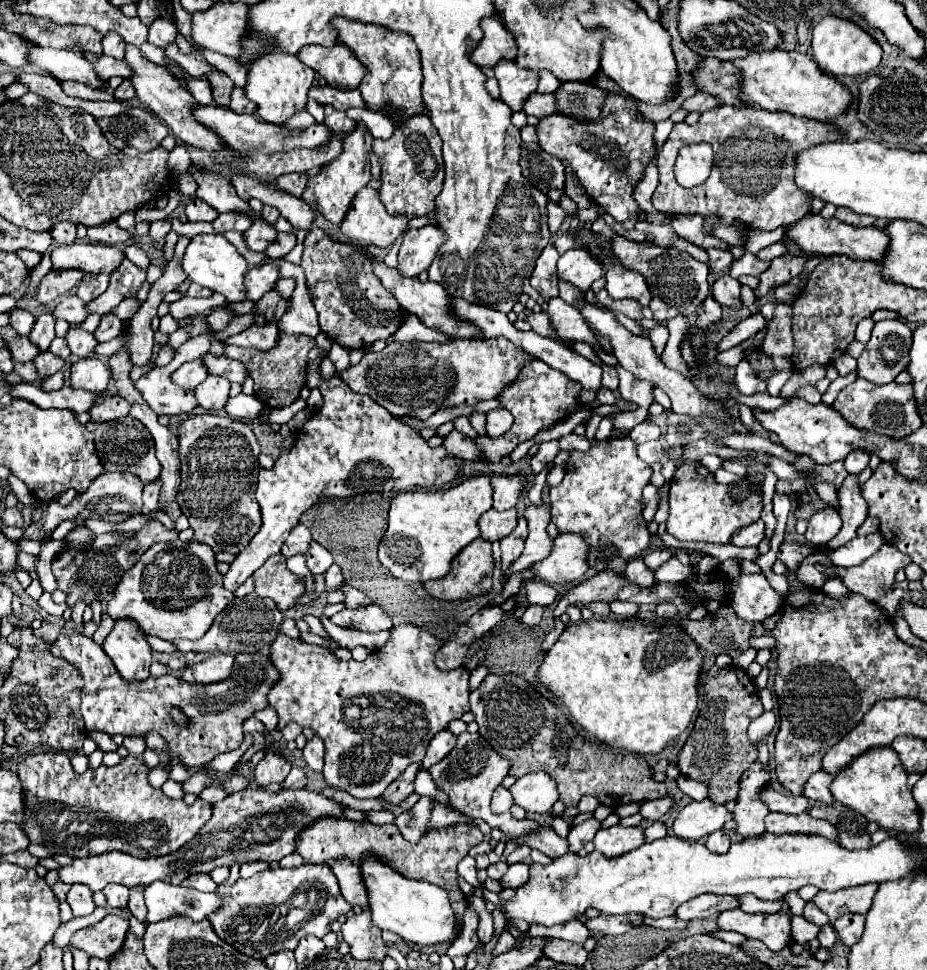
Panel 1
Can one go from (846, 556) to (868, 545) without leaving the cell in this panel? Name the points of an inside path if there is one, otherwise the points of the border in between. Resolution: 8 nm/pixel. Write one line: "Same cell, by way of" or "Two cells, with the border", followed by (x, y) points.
Same cell, by way of (859, 551)

